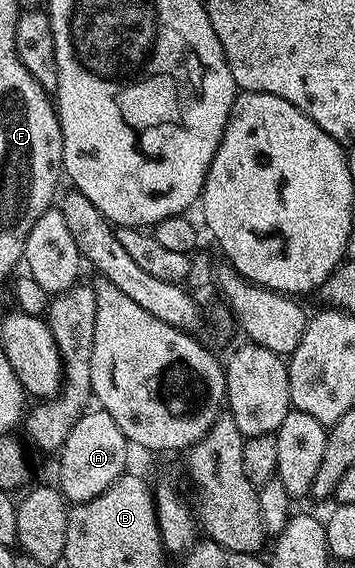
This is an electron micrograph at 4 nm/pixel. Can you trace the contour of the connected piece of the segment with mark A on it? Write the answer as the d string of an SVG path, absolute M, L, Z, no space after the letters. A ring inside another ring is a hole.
M100 407L90 408L82 413L81 418L71 427L57 461L56 488L61 490L66 502L82 505L107 491L115 479L119 479L130 468L129 440L119 431L119 426L107 411Z

